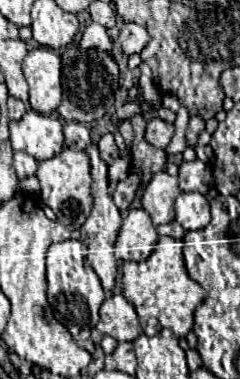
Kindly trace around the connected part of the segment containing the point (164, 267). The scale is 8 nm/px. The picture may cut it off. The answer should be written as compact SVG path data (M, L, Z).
M161 236L155 252L145 262L125 262L123 264L123 294L135 306L141 328L147 336L159 334L159 330L169 328L177 338L185 338L193 328L195 310L207 298L207 292L189 278L183 262L183 242L171 236Z

